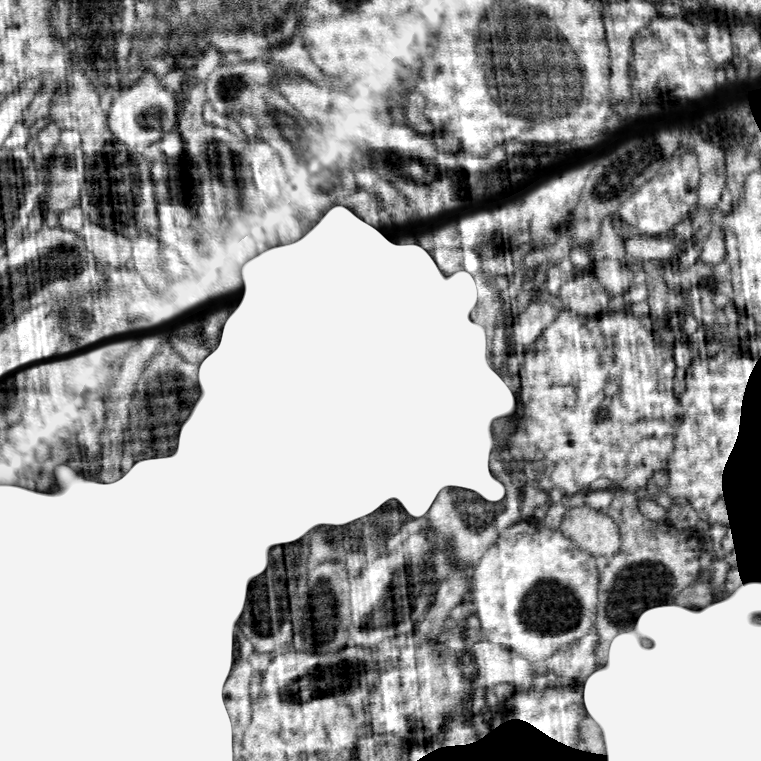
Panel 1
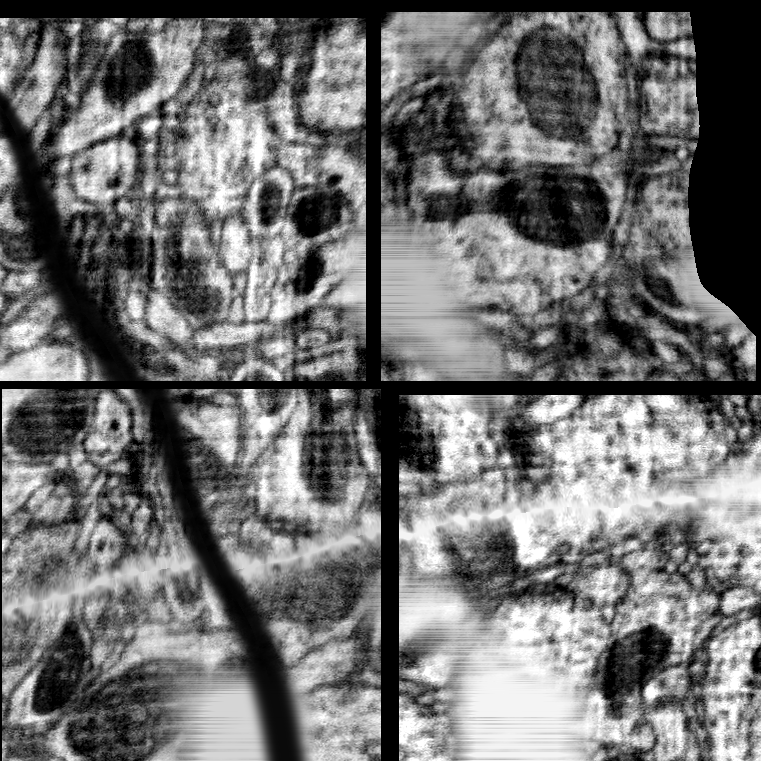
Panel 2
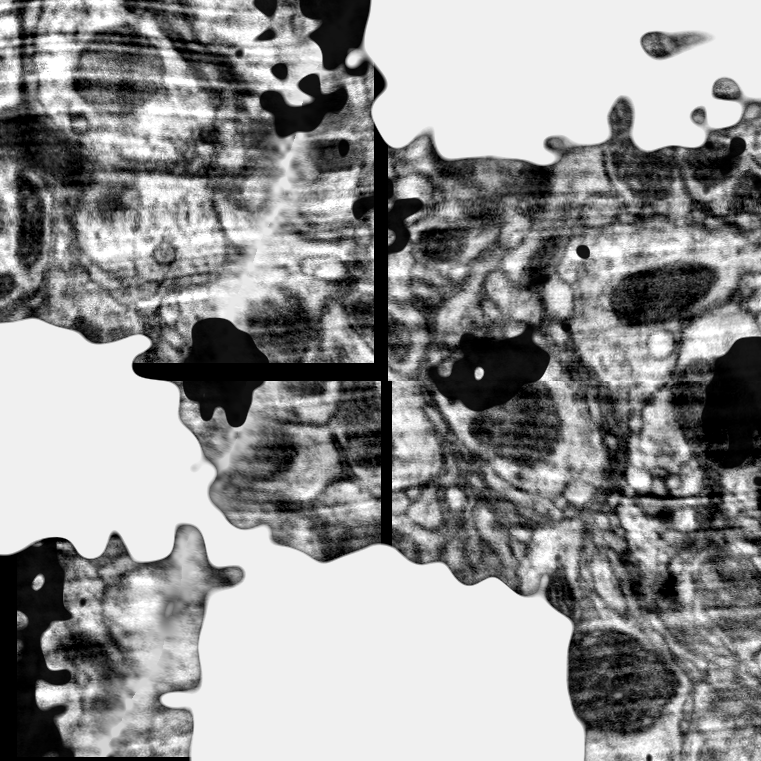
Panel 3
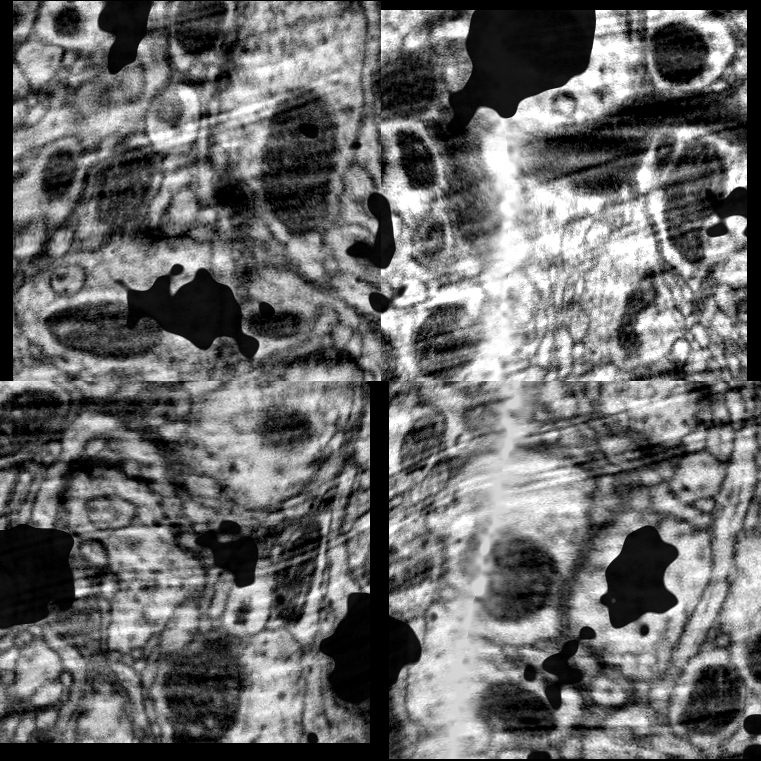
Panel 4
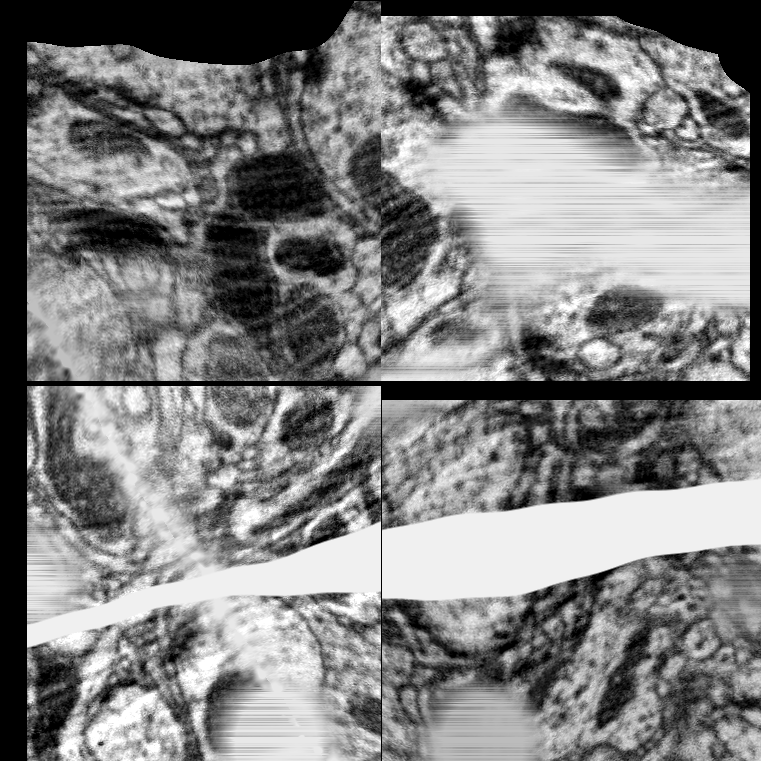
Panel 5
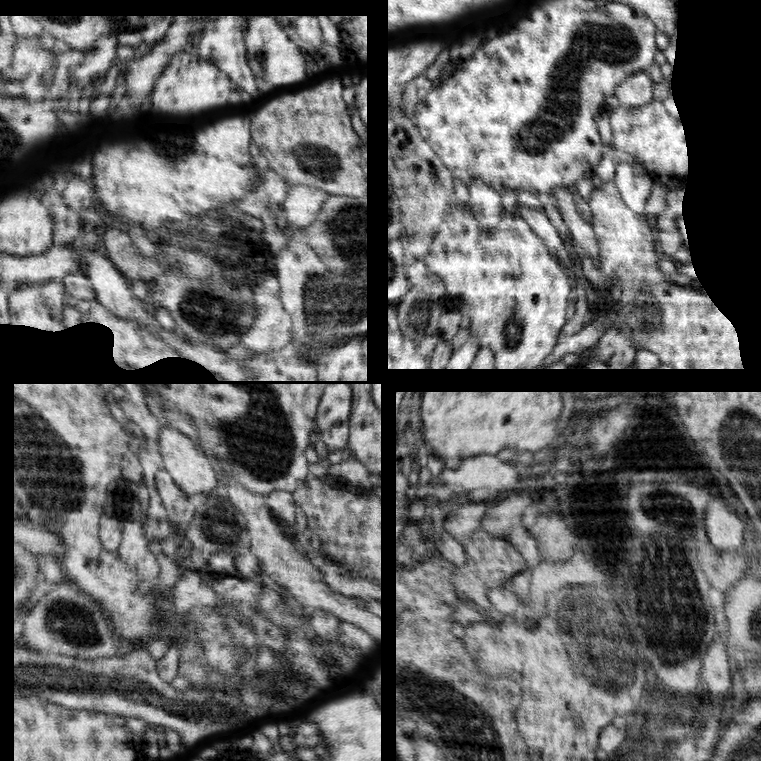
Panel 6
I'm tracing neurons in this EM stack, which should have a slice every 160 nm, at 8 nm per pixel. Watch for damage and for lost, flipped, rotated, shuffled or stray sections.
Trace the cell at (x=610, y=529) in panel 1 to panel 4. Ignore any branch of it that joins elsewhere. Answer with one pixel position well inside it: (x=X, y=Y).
(x=700, y=473)

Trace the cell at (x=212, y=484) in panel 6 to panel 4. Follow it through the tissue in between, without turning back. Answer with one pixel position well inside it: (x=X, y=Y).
(x=172, y=121)

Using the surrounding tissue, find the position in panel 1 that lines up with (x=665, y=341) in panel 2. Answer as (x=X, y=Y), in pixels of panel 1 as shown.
(x=635, y=251)

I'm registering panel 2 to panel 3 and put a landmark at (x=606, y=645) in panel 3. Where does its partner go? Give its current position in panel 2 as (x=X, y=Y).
(x=147, y=675)

